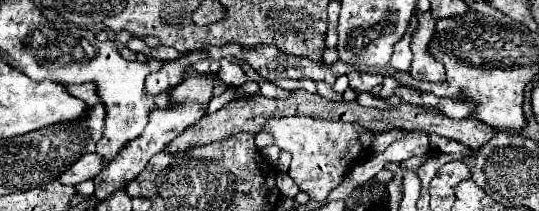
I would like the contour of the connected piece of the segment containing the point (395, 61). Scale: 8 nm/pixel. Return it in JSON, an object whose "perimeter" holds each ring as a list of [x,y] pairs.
{"perimeter":[[[410,19],[410,27],[406,29],[406,37],[402,37],[396,45],[394,45],[394,53],[390,59],[390,65],[398,71],[408,71],[410,63],[412,63],[412,51],[410,51],[410,35],[414,33],[414,19]]]}

